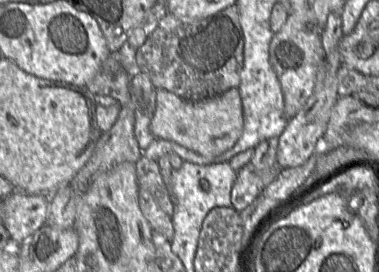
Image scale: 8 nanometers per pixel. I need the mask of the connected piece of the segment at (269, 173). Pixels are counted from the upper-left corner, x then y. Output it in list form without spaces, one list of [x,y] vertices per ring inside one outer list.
[[[246,165],[237,171],[237,178],[231,191],[231,207],[237,212],[247,208],[262,190],[280,173],[279,166],[270,170],[257,171]]]

